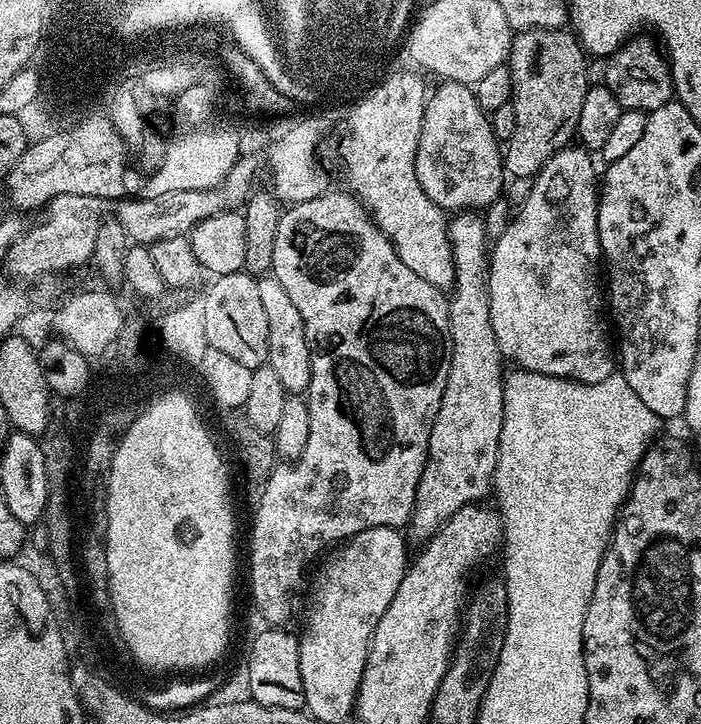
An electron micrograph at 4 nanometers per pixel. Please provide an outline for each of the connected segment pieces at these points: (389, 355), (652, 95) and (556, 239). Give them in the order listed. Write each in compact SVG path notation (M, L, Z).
M347 190L341 192L325 191L323 196L313 196L306 202L291 205L281 215L278 234L274 234L274 258L271 275L282 284L282 289L294 302L295 309L302 314L305 322L305 338L309 344L310 370L312 377L306 391L310 410L310 438L306 438L306 450L300 452L298 462L277 463L270 478L259 489L260 501L256 504L256 517L252 520L252 553L248 556L248 576L252 579L252 600L260 611L260 616L268 626L284 626L292 616L296 604L295 592L304 584L308 564L317 563L316 555L323 548L331 549L341 542L358 535L362 530L374 526L403 529L412 519L414 498L418 482L428 461L430 430L442 402L442 390L446 390L446 378L450 374L452 343L448 325L448 301L441 289L430 286L426 278L418 278L394 250L394 246L384 237L380 227L372 221L367 208Z
M629 38L620 45L620 49L607 57L604 68L602 83L618 98L621 109L638 110L639 112L653 112L658 106L666 106L673 99L674 89L672 86L672 73L668 67L667 55L662 51L661 45L655 39L636 40L640 38Z
M580 146L560 148L548 159L531 181L532 189L520 213L505 226L497 240L495 237L488 273L490 322L505 361L513 360L517 369L526 372L577 380L580 384L602 382L602 378L614 372L614 344L608 341L610 328L602 307L602 257L596 210L598 168L596 172L591 159Z

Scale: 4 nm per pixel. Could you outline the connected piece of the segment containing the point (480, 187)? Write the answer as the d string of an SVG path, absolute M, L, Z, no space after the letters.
M453 80L437 83L437 88L431 89L430 95L427 97L424 106L424 117L422 118L422 130L420 131L420 145L418 146L418 154L416 155L416 173L418 174L418 182L422 186L422 190L426 190L426 198L430 198L430 202L434 202L438 207L447 210L449 213L455 214L461 210L484 210L487 204L492 204L500 196L500 187L506 181L506 173L504 170L504 161L502 159L502 148L492 133L491 119L481 110L475 98L470 98L470 88L467 84L459 84Z

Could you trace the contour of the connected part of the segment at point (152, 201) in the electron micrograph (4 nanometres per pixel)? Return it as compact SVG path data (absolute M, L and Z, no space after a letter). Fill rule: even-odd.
M241 156L231 167L230 173L216 187L206 190L168 190L167 193L142 199L120 199L115 203L115 219L128 231L129 241L140 246L153 244L171 236L188 236L192 227L214 213L226 212L243 205L253 191L252 179L256 176L256 164Z

